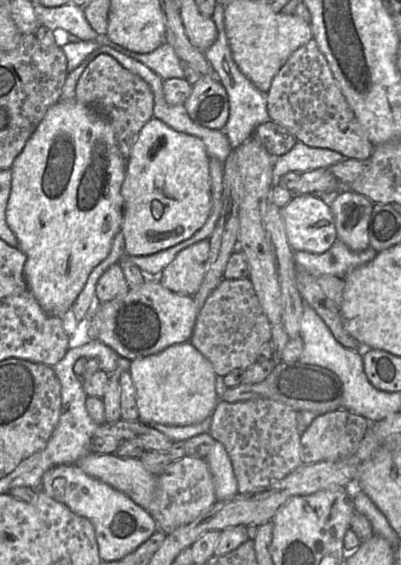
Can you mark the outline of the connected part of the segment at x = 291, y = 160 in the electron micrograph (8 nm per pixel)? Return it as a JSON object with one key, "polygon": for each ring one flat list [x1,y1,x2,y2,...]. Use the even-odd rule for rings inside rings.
{"polygon":[[297,141,290,151,274,159,272,185,278,186,280,178,288,172,308,172,327,168,345,160,342,154,324,148,310,147]]}

